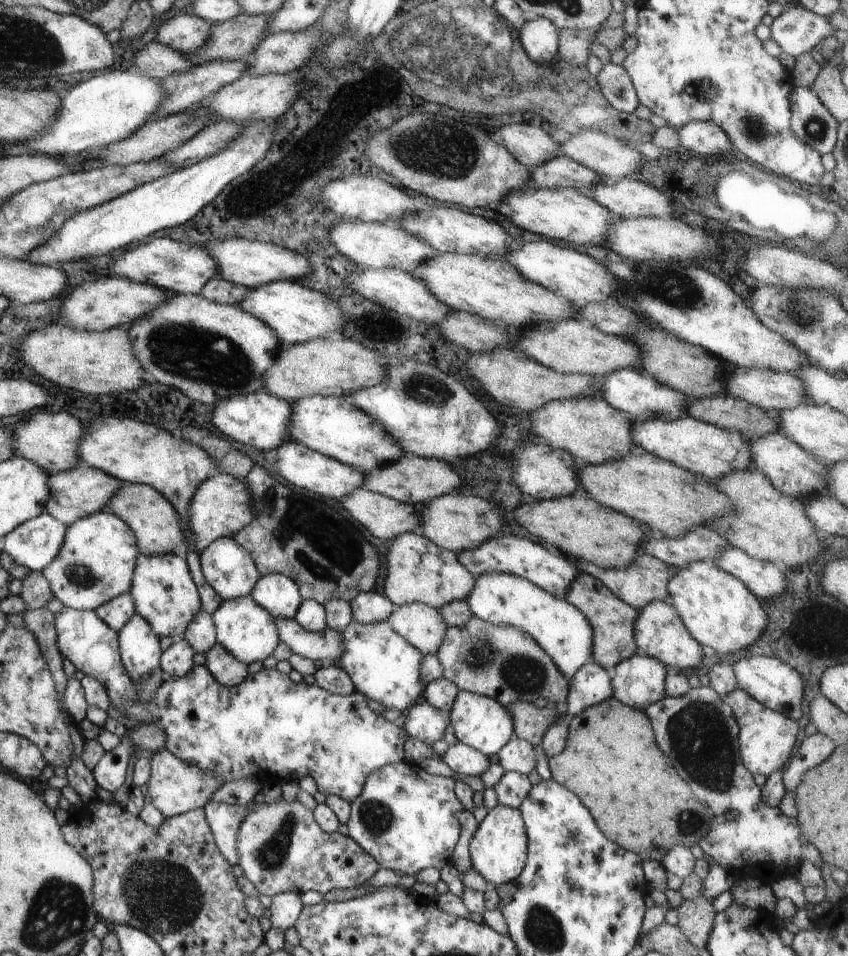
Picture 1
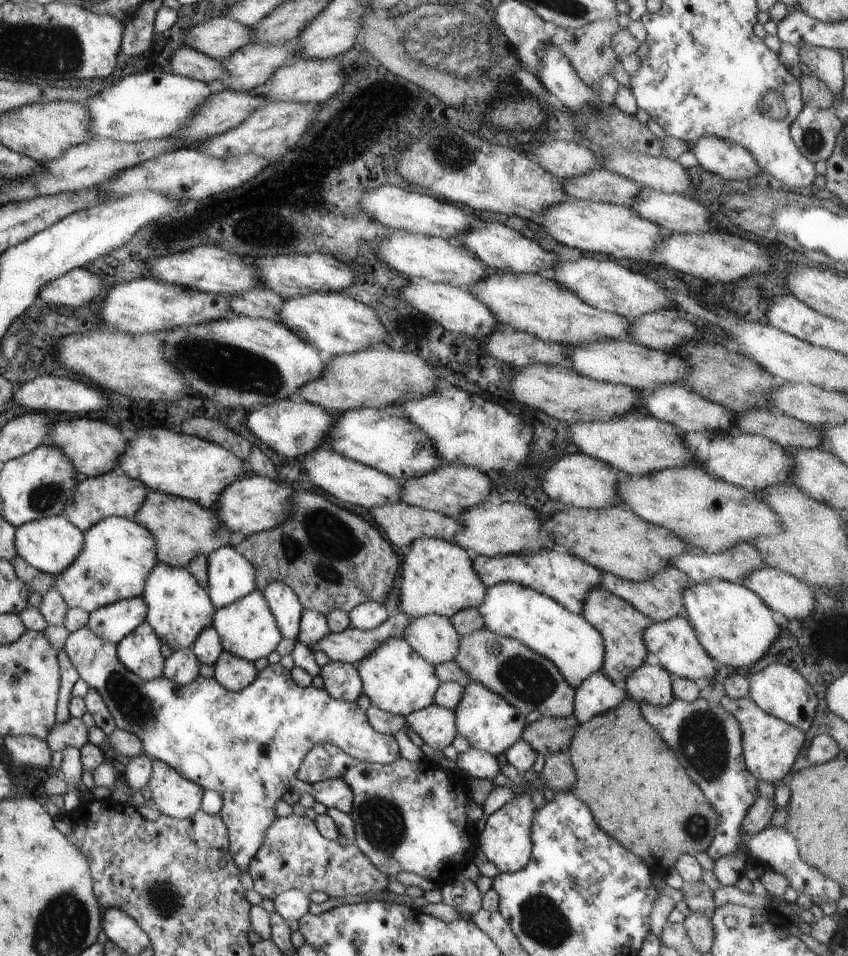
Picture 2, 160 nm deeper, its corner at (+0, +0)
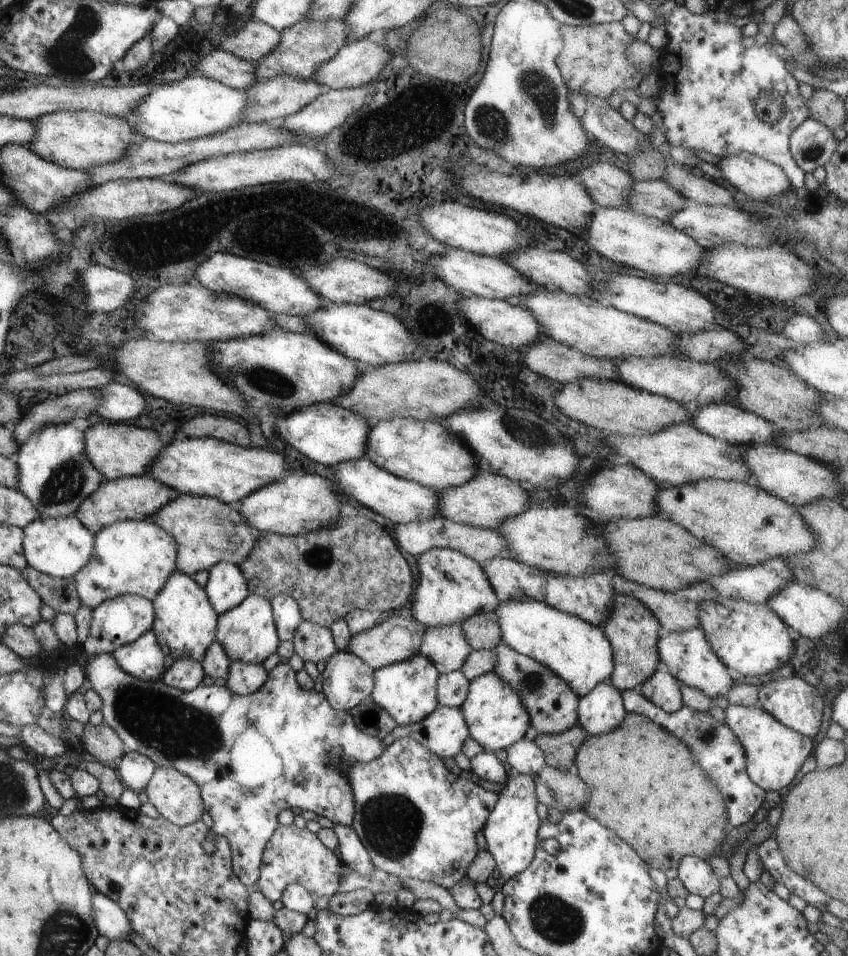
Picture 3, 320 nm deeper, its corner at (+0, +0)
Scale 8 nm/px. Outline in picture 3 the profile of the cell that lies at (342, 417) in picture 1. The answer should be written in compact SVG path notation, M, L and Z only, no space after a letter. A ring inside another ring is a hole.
M410 417L375 421L367 438L364 458L369 458L396 476L435 491L462 486L472 480L479 470L473 452L452 431L448 431L446 425Z

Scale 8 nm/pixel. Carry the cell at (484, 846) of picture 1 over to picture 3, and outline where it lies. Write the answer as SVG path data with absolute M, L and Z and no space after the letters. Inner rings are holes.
M515 773L507 779L497 795L498 800L490 811L482 832L487 842L487 849L494 857L498 870L502 872L502 876L511 879L528 868L540 842L537 834L541 820L536 813L538 801L535 793L535 777L530 774Z

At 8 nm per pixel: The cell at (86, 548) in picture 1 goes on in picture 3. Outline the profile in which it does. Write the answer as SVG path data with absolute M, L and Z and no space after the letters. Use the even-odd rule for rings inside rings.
M152 520L116 521L94 535L95 555L74 576L84 605L96 608L120 595L138 595L153 601L177 570L177 540Z

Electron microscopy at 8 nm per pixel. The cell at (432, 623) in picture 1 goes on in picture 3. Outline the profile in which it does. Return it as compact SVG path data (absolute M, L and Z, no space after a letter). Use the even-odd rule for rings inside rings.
M458 625L427 628L419 647L419 654L430 660L440 675L460 671L473 650Z

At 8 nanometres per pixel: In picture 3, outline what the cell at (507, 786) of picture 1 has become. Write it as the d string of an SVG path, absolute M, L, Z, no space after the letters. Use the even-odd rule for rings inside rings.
M410 737L396 739L378 758L367 763L344 761L326 752L328 765L342 771L350 781L355 798L355 815L351 828L360 837L372 864L378 871L400 879L414 878L450 889L467 875L468 867L480 852L476 834L484 828L496 801L497 793L478 786L471 780L453 774L442 758Z

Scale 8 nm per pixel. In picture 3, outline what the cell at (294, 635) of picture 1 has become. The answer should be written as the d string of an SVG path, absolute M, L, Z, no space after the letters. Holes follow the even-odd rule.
M390 616L386 620L373 626L366 632L351 636L351 641L346 652L350 652L369 664L374 670L384 668L386 665L399 663L408 660L412 655L418 655L420 645L425 633L425 627L420 624L413 616Z

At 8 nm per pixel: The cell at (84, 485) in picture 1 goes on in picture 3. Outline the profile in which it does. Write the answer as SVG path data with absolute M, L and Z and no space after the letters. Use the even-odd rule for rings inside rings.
M151 475L106 480L92 496L89 496L89 499L86 499L77 508L74 515L95 535L102 528L110 526L116 521L149 519L160 511L165 504L172 502L179 494L178 491L170 488L167 484L162 484L162 481L156 480Z

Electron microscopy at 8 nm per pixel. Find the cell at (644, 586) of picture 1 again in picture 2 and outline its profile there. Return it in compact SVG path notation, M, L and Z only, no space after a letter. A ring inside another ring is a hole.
M670 566L641 583L621 579L610 573L603 573L600 586L604 587L605 590L609 590L612 594L623 598L636 610L643 612L653 621L660 622L670 620L678 615L686 616L684 614L683 592L694 584L695 582L685 572Z

